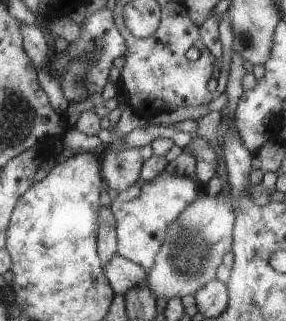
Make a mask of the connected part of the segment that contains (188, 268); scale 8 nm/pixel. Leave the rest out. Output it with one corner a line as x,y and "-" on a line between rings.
231,192
228,195
205,196
196,198
165,231
165,240
155,257
152,269
147,273
147,282
151,292
157,298
181,298
185,295
195,295
203,285
216,279
216,269
222,265
222,257
233,249
233,227
236,221
235,203

